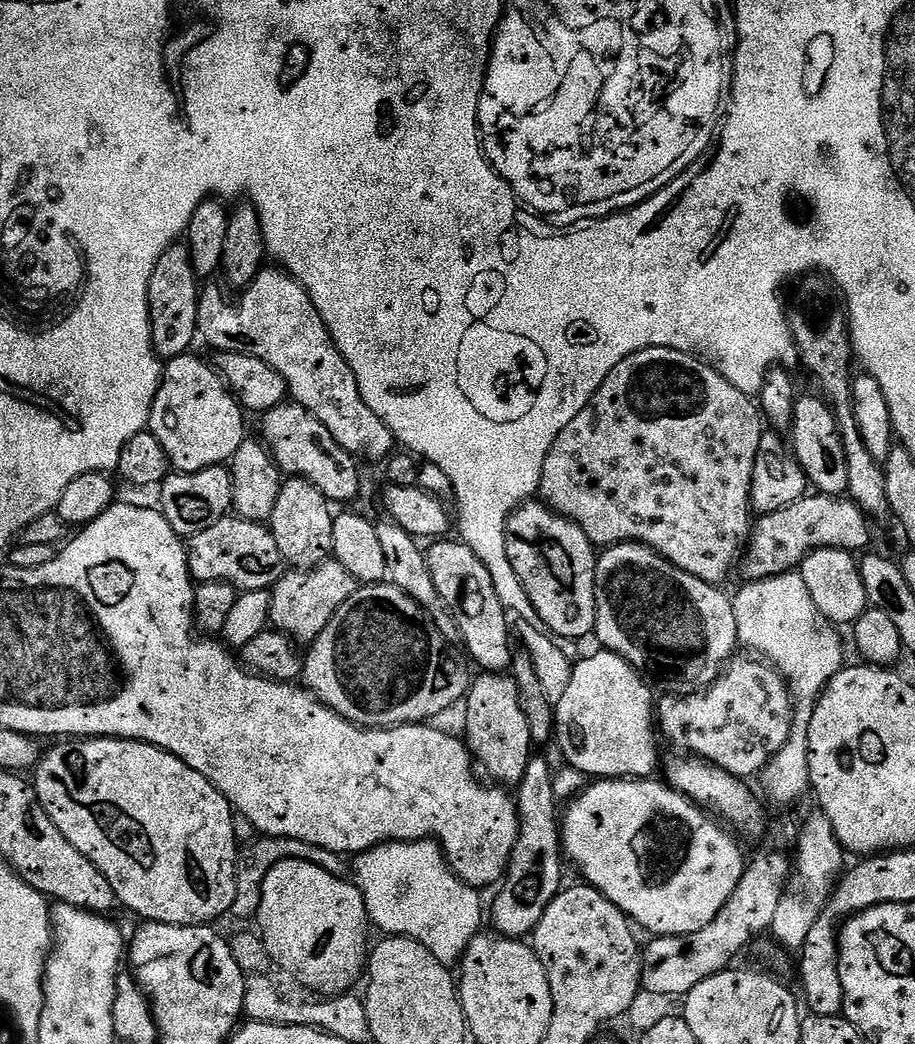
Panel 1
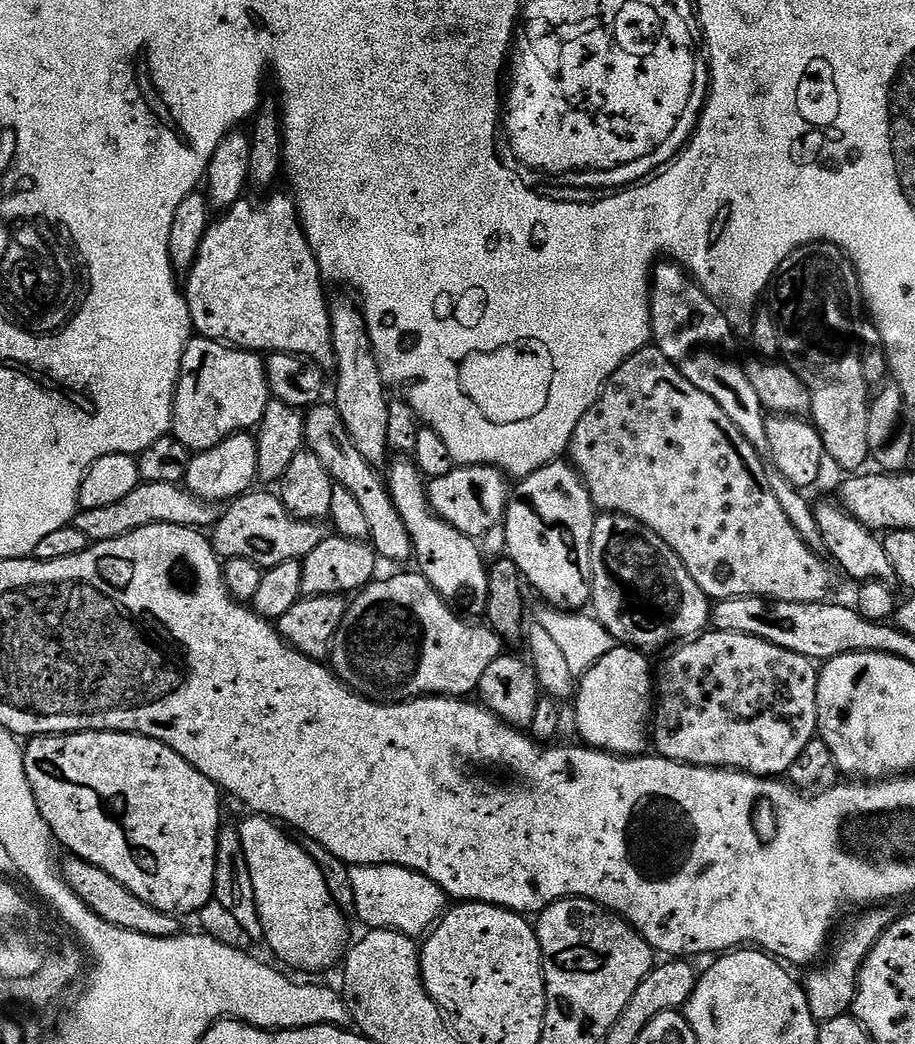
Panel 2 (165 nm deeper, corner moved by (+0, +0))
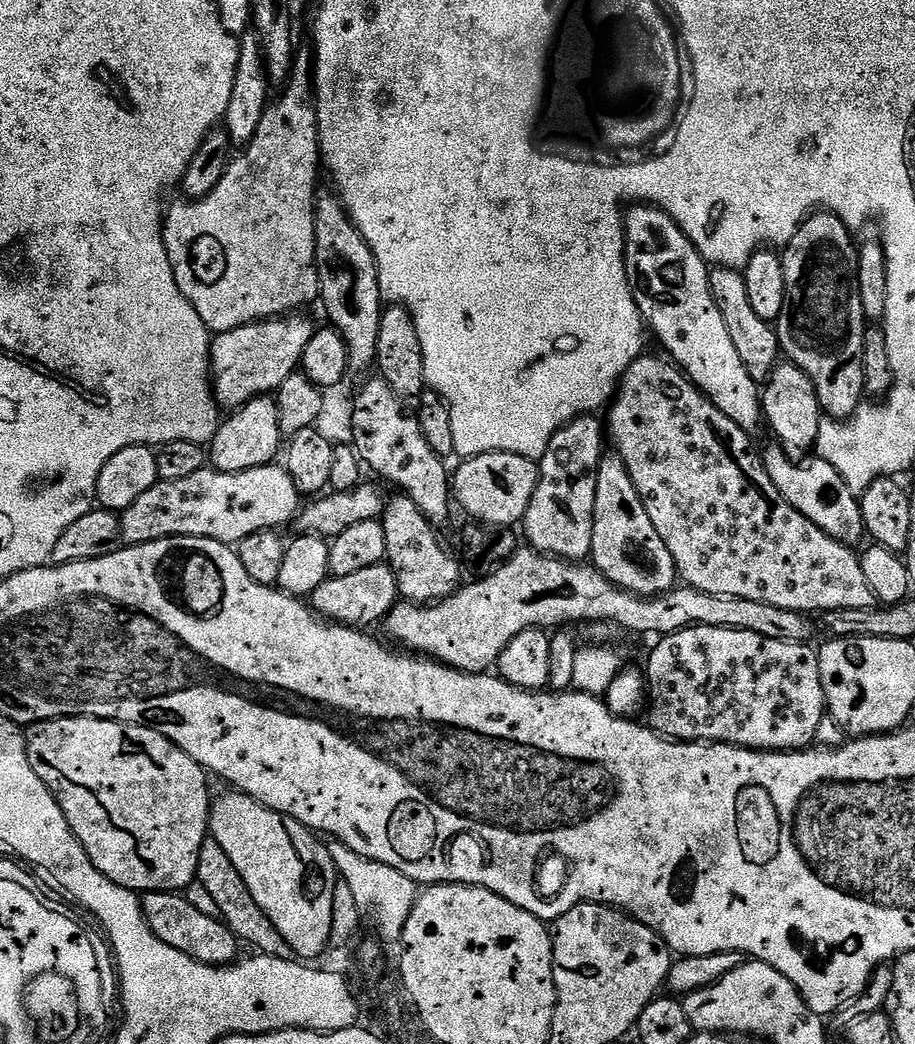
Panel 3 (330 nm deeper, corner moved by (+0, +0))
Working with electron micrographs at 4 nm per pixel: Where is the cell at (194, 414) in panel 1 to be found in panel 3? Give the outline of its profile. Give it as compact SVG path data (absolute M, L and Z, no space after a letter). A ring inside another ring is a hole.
M304 314L261 320L259 324L247 324L213 335L210 379L216 403L221 409L235 410L254 398L275 393L282 382L300 368L306 346L318 330L310 317L300 315Z

